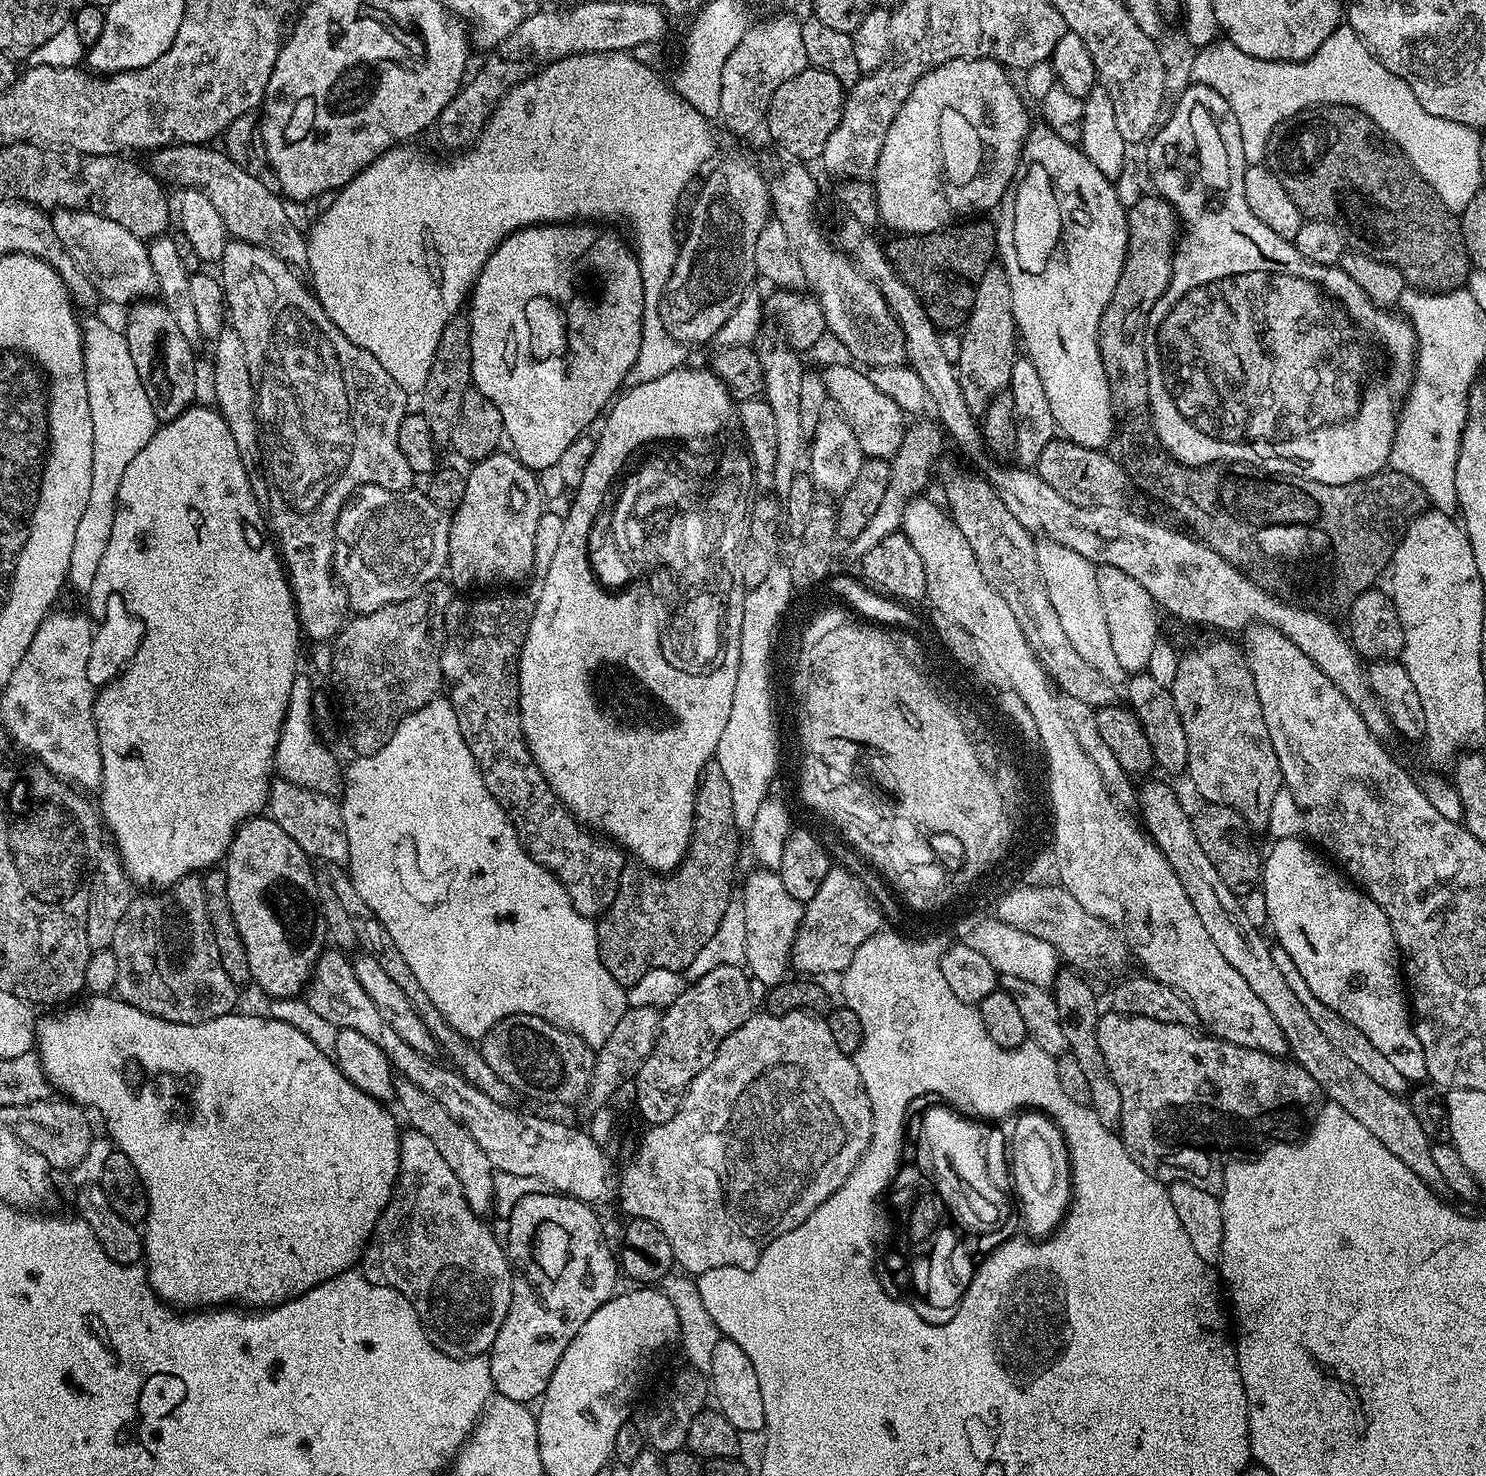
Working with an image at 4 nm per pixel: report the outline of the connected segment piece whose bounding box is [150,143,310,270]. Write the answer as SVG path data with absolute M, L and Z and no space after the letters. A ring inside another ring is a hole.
M169 144L167 148L162 148L151 153L152 164L150 168L161 181L169 180L172 184L177 184L177 189L198 188L204 192L210 203L214 205L214 210L222 214L222 222L226 226L229 237L233 240L245 240L251 244L257 244L259 248L268 248L278 258L282 258L293 268L300 270L309 263L310 253L308 241L305 233L296 229L294 221L288 217L288 212L284 209L285 201L281 199L275 191L271 192L266 185L260 181L261 177L254 172L247 172L238 162L234 162L223 150L215 152L212 146L202 144Z

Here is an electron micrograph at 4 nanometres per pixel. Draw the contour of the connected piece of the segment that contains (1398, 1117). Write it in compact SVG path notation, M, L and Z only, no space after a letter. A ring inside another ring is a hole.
M1148 780L1138 788L1138 809L1144 815L1142 827L1152 840L1162 850L1166 862L1178 874L1178 882L1182 882L1182 890L1186 890L1186 898L1198 910L1198 918L1202 918L1202 926L1206 926L1206 934L1214 941L1214 946L1218 946L1222 958L1246 978L1246 983L1250 985L1250 990L1262 998L1270 1014L1274 1014L1274 1020L1282 1030L1282 1034L1288 1043L1288 1050L1291 1059L1318 1082L1320 1091L1331 1103L1342 1106L1346 1114L1358 1118L1398 1162L1406 1162L1418 1178L1427 1184L1429 1189L1440 1190L1445 1187L1441 1171L1434 1166L1431 1146L1433 1141L1422 1130L1422 1125L1418 1118L1414 1118L1414 1110L1410 1110L1407 1099L1404 1096L1396 1096L1390 1090L1378 1086L1370 1074L1366 1074L1359 1066L1354 1066L1338 1046L1333 1046L1327 1040L1326 1034L1318 1030L1318 1022L1310 1018L1310 1010L1298 1002L1298 994L1290 990L1290 985L1286 983L1286 978L1282 978L1282 973L1278 971L1278 966L1274 966L1272 957L1273 945L1267 944L1260 937L1260 932L1256 929L1254 921L1248 917L1248 912L1243 908L1241 897L1235 896L1218 878L1218 870L1214 870L1214 862L1206 858L1206 850L1198 846L1198 838L1194 834L1192 816L1184 813L1184 808L1180 805L1180 800L1176 797L1176 792L1168 784L1163 784L1160 780Z

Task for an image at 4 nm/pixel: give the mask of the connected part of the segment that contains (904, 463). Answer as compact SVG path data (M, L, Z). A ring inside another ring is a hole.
M928 418L917 419L913 424L916 425L913 428L911 425L905 431L902 446L897 450L895 456L891 457L892 477L886 486L886 494L882 498L882 503L878 505L878 510L874 513L874 518L870 518L866 530L862 530L862 534L858 534L858 538L854 538L850 542L850 548L852 548L854 554L853 557L864 556L866 550L878 546L878 542L882 542L882 538L901 531L904 522L904 511L909 500L925 491L924 487L927 486L928 479L932 476L932 467L935 466L936 459L939 458L940 451L944 448L944 440L946 444L945 433L939 423L933 422Z

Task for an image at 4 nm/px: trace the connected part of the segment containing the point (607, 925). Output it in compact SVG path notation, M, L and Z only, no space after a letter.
M709 762L700 774L700 787L696 789L696 817L684 861L667 874L643 866L625 867L614 902L596 924L600 957L616 981L631 986L655 968L680 972L694 962L694 954L710 942L714 930L718 930L718 922L722 922L722 914L726 914L726 906L734 899L732 883L736 880L736 855L740 852L740 840L742 844L741 829L734 822L734 801L726 774L722 774L722 766Z

